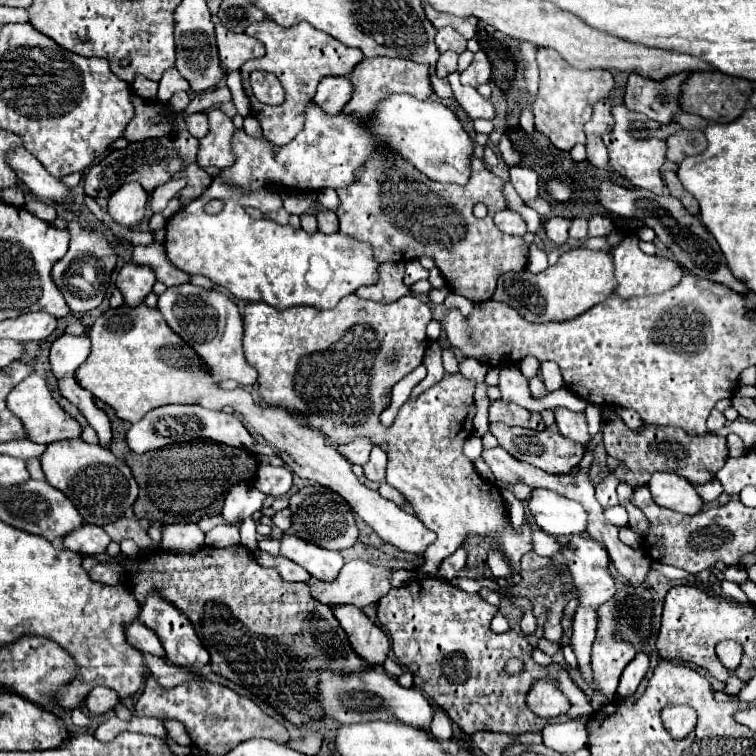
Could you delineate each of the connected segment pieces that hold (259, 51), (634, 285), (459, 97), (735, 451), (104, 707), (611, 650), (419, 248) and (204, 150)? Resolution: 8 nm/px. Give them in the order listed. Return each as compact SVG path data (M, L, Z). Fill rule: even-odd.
M223 24L215 26L215 36L221 64L227 70L239 70L245 60L261 58L265 54L265 48L257 38L251 38L247 34L235 34Z
M631 236L625 238L615 250L613 250L613 264L615 264L615 280L617 288L613 294L621 298L635 298L635 296L649 296L649 294L663 294L671 290L683 276L683 270L679 264L659 258L659 256L647 256L639 250L639 238Z
M453 72L449 74L449 84L451 84L451 90L453 90L453 98L457 100L459 108L465 112L465 116L473 122L477 118L493 118L495 116L495 110L493 110L493 104L491 100L485 100L483 96L479 96L479 92L475 88L465 88L461 82L459 82L459 74Z
M729 434L727 436L727 446L729 446L729 454L731 456L739 456L739 454L747 452L747 448L743 446L743 440L737 434Z
M97 686L89 692L85 706L93 714L105 714L105 712L113 710L117 702L119 702L119 694L115 690L109 690L109 686Z
M609 600L603 606L599 606L597 638L593 642L593 652L591 652L593 682L607 698L607 702L613 702L619 676L623 668L631 662L631 658L637 654L629 642L623 642L615 636L617 632L617 620L613 620L615 610L617 610L617 600Z
M375 156L371 158L365 168L359 172L357 182L347 188L337 190L341 198L341 206L337 210L341 228L339 232L357 238L359 242L369 242L377 262L407 262L421 256L429 256L435 260L435 266L441 270L443 278L451 292L469 298L471 302L485 302L495 292L495 282L505 272L521 272L527 266L527 244L523 238L505 234L497 230L493 222L493 214L505 210L505 198L501 192L503 180L491 174L483 160L471 158L471 178L465 186L457 184L439 184L425 178L419 170L407 164L401 156ZM483 202L489 210L485 218L477 218L473 214L473 206Z
M209 110L209 132L199 146L197 164L201 168L205 166L217 166L227 168L233 164L231 154L231 136L235 132L235 126L229 116L225 116L221 110Z

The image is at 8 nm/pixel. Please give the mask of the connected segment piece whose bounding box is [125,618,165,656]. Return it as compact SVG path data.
M139 618L125 624L125 636L133 648L155 654L155 656L165 656L165 650L161 646L157 634L153 630L149 630L145 624L141 624Z

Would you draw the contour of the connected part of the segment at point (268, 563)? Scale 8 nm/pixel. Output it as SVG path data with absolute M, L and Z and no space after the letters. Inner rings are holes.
M257 552L255 558L263 568L275 568L281 574L281 578L285 578L289 582L309 582L311 580L311 576L305 568L301 568L299 564L291 562L289 558L281 556L281 554L271 556L267 552Z

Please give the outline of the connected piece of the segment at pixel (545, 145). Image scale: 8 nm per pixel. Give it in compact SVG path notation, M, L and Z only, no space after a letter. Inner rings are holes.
M521 128L519 130L513 130L509 132L509 138L513 140L513 146L519 150L521 154L521 162L519 166L525 166L525 168L531 168L539 174L539 188L541 188L541 196L547 198L547 182L549 180L559 180L559 182L565 182L573 188L573 196L569 198L569 202L565 204L557 204L555 206L555 216L565 216L565 218L577 218L577 216L583 216L583 218L591 218L593 214L597 212L603 212L599 202L597 202L597 184L599 180L603 180L605 177L611 178L616 184L625 186L626 188L632 188L633 185L624 177L615 172L605 172L604 170L597 170L593 168L587 160L585 162L573 162L569 152L561 152L557 150L551 140L539 132L533 132L533 134L525 134ZM595 184L595 186L593 186Z

